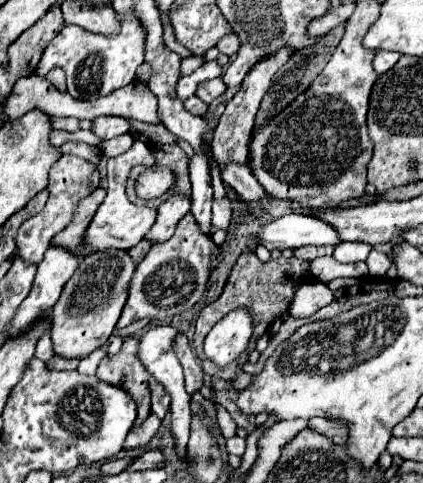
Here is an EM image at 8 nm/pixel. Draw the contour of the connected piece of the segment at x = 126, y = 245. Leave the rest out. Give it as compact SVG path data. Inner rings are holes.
M134 141L134 145L126 153L108 159L108 165L106 165L106 171L108 171L106 173L106 177L108 177L106 199L100 203L96 215L92 217L92 221L90 221L90 225L88 225L84 237L82 237L82 247L78 247L78 249L72 251L74 255L84 257L88 253L96 253L96 251L104 251L104 249L128 251L134 245L138 245L140 239L148 233L148 229L156 221L156 211L130 203L128 197L126 197L126 191L124 191L130 169L134 165L144 165L144 163L154 163L154 157L152 157L152 149L146 143L142 143L142 141Z

